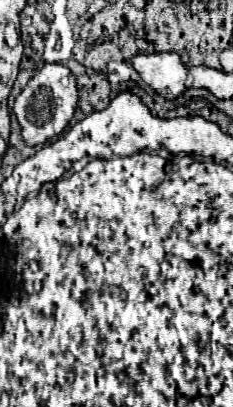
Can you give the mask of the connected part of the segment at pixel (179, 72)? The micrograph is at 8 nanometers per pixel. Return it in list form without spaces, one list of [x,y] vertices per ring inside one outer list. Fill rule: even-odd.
[[[138,53],[132,65],[146,85],[164,99],[184,93],[184,63],[178,53]]]

